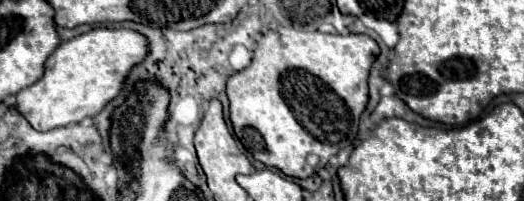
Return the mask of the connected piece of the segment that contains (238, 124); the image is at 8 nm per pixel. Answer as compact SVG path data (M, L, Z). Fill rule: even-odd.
M287 27L287 35L283 35L283 31L285 29L265 33L253 51L251 65L229 77L229 117L235 135L257 161L265 163L267 167L275 167L289 177L307 179L317 169L325 167L333 155L345 149L357 137L359 117L369 101L367 77L381 51L379 45L367 35L325 35L319 31L293 27ZM309 155L319 159L317 165L309 163Z

